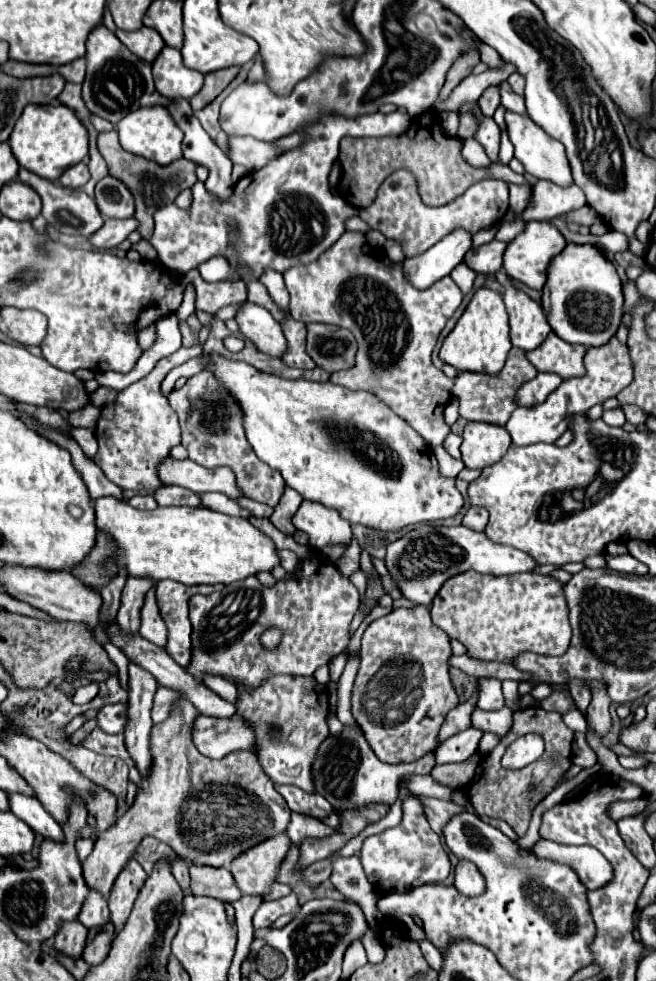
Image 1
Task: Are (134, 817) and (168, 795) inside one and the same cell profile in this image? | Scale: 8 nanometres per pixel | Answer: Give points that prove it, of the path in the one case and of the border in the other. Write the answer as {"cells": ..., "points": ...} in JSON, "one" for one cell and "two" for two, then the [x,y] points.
{"cells":"one","points":[[160,818]]}

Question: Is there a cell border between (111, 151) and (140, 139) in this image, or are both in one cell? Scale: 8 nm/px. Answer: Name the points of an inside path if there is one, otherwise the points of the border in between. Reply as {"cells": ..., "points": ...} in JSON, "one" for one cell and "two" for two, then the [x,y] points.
{"cells":"two","points":[[115,130],[118,132],[120,145],[130,153],[135,153],[150,161],[156,161],[160,165],[169,165],[183,158]]}

